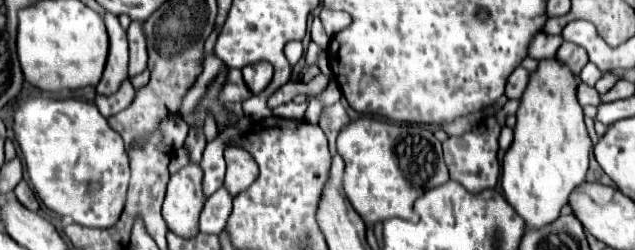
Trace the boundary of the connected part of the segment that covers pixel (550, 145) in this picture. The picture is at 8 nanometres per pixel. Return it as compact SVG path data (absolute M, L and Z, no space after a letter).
M555 58L541 60L537 72L531 74L531 82L521 96L521 106L517 110L517 126L515 126L515 140L503 158L503 174L501 174L501 188L505 200L515 208L515 212L525 220L525 230L539 230L543 226L553 224L561 216L561 208L569 202L571 192L585 182L587 166L589 166L589 152L591 140L583 122L583 110L575 98L577 80L573 72L567 72L563 64Z

